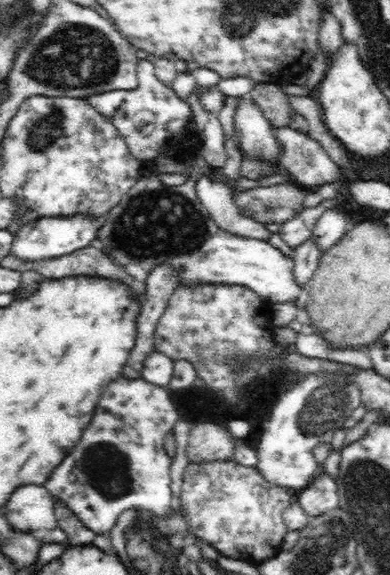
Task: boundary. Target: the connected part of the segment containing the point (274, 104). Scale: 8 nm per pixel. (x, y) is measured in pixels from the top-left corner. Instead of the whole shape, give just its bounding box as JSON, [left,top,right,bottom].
[247,82,295,128]

